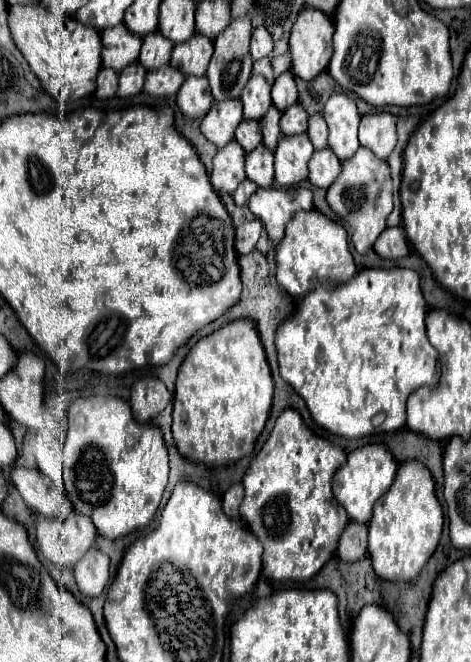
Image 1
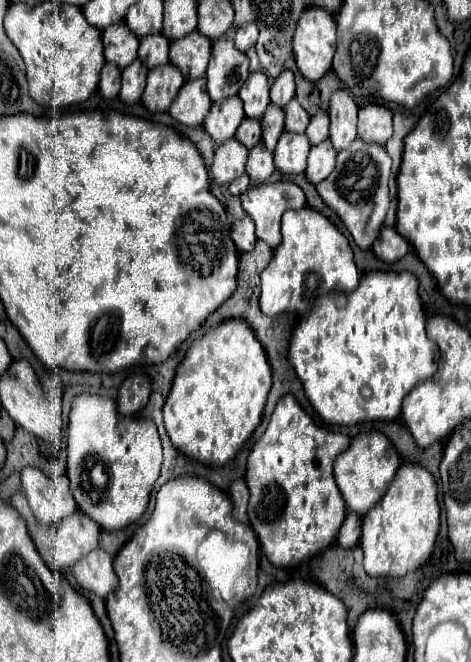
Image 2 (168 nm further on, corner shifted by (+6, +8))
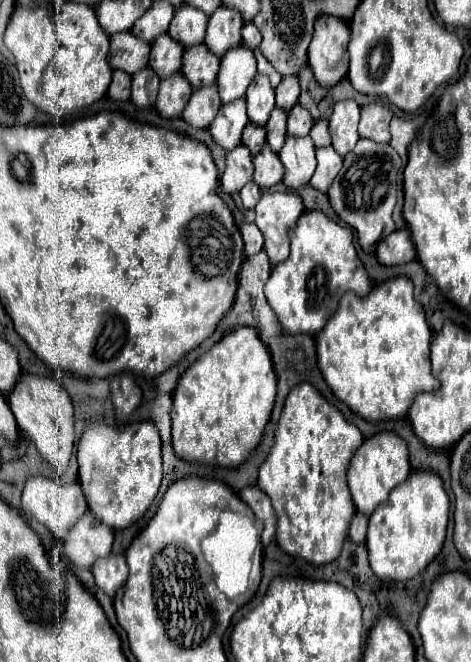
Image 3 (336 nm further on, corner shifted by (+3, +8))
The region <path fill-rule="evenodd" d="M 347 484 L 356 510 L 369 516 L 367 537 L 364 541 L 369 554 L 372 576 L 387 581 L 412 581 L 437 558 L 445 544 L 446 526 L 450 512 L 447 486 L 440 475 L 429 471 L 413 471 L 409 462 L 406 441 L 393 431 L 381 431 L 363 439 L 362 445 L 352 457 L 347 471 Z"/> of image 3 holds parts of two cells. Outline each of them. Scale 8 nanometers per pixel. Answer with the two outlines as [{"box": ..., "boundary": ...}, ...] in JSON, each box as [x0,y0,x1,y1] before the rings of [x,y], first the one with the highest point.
[{"box":[347,431,412,517],"boundary":[[[381,431],[371,438],[363,439],[363,443],[352,457],[347,471],[348,489],[350,489],[356,510],[370,517],[378,505],[387,503],[390,491],[407,480],[412,472],[407,443],[396,433]]]},{"box":[364,471,450,581],"boundary":[[[413,471],[407,480],[394,487],[385,505],[378,505],[369,517],[364,541],[372,576],[387,581],[412,581],[437,558],[445,544],[450,500],[440,475]]]}]

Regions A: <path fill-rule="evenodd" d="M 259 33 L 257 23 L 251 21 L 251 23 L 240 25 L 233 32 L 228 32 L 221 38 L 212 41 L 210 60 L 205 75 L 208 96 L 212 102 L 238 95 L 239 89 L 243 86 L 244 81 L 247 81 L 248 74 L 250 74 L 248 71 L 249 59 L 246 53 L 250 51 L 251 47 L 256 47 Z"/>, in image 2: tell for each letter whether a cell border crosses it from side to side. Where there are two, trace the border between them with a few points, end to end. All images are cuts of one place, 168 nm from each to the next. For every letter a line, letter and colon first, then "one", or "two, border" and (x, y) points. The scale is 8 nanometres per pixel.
A: two, border (233, 32), (234, 45), (245, 54)

